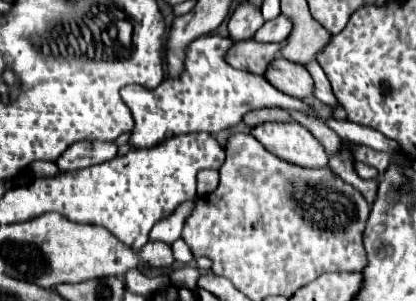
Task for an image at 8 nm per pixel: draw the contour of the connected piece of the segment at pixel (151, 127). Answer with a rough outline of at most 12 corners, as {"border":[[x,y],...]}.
{"border":[[203,35],[185,71],[121,89],[133,149],[217,133],[247,111],[313,113],[263,77],[229,67],[233,41]]}

